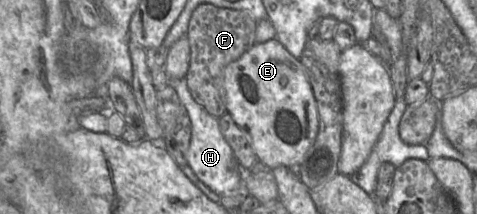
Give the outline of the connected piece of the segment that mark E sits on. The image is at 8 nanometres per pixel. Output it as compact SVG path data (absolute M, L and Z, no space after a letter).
M277 38L254 43L224 69L226 112L247 134L257 159L270 169L300 164L314 144L318 128L318 110L312 87L300 60L291 55Z

